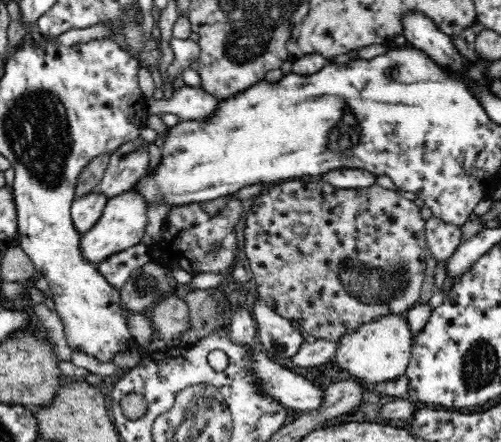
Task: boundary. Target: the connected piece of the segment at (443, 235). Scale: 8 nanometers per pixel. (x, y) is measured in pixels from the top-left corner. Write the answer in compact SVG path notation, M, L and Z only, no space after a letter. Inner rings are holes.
M437 217L425 221L426 242L429 252L437 262L450 258L462 245L462 227L449 224Z

